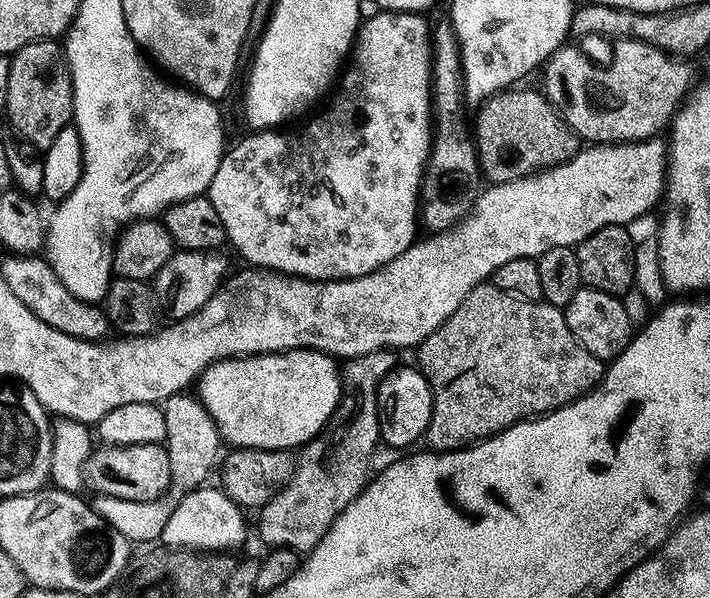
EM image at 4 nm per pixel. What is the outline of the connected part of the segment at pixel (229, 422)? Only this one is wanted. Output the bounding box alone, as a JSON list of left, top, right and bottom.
[199,348,340,449]

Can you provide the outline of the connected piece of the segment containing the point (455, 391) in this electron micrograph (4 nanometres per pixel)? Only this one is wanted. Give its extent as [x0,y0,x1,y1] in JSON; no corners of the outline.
[418,282,606,452]

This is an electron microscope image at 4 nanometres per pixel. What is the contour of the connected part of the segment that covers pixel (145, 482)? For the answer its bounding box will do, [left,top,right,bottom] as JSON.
[87,443,171,502]

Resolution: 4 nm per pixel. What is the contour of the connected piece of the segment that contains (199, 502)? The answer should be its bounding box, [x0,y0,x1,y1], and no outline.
[158,486,250,554]

